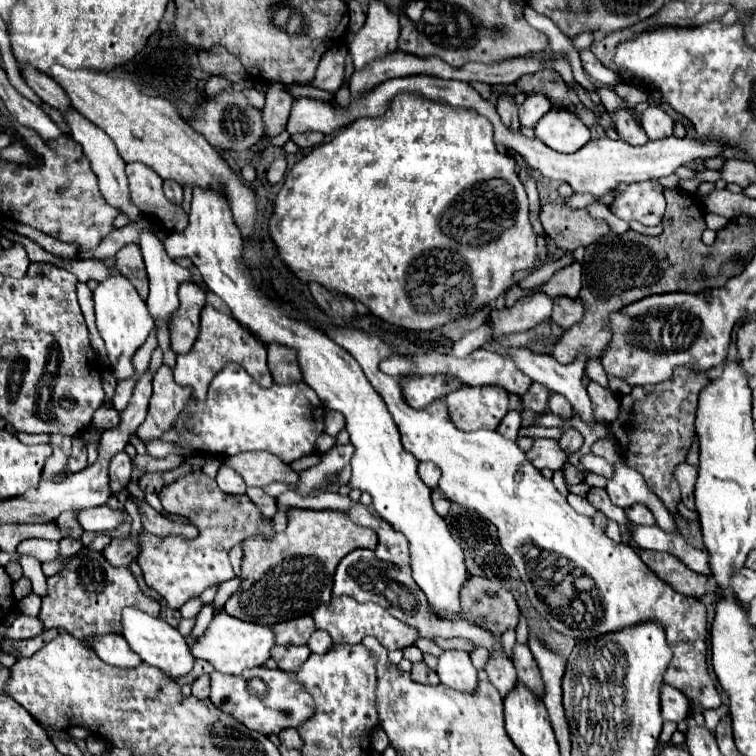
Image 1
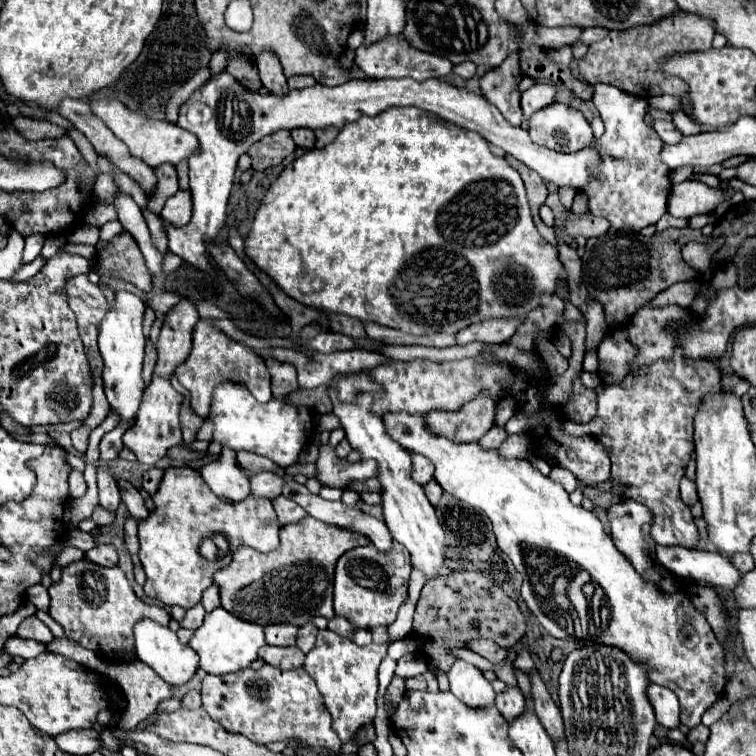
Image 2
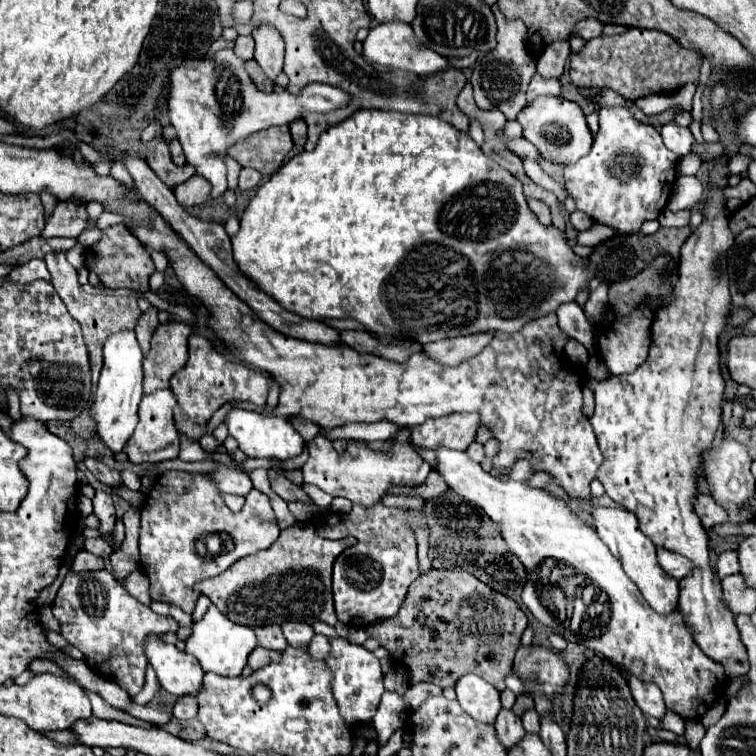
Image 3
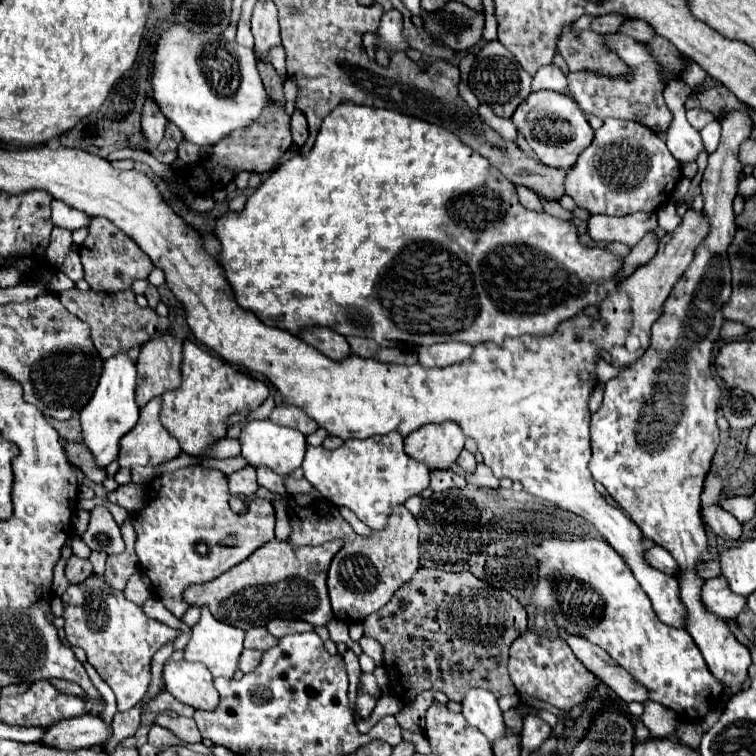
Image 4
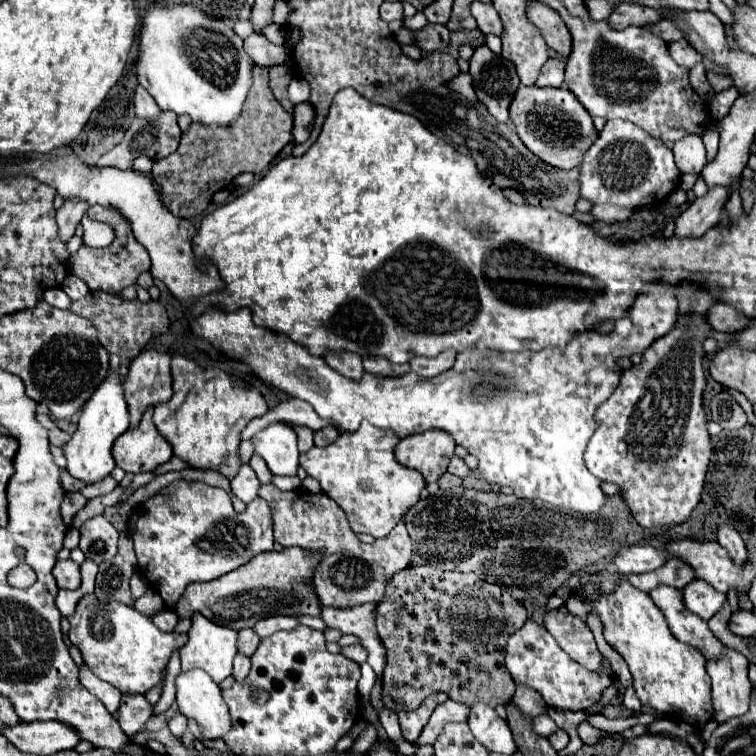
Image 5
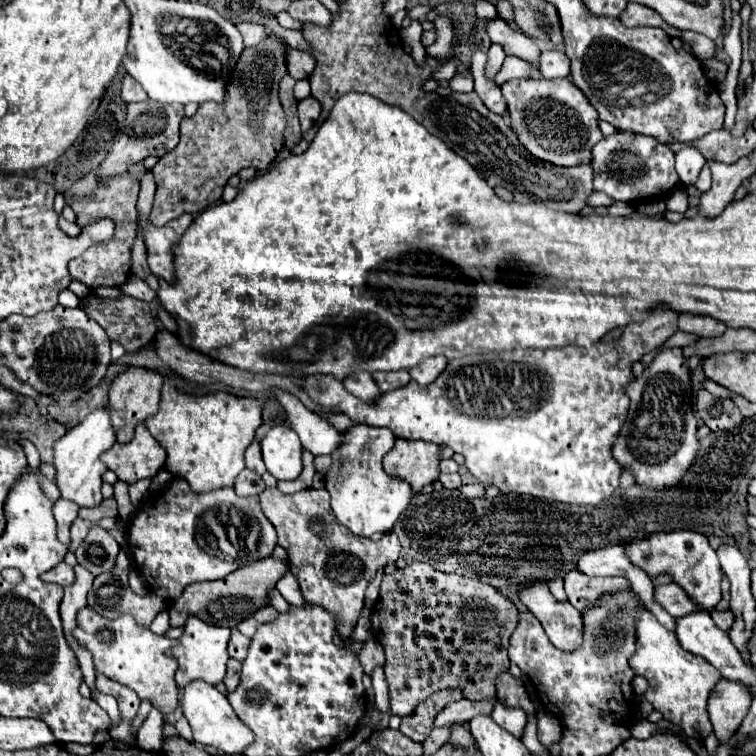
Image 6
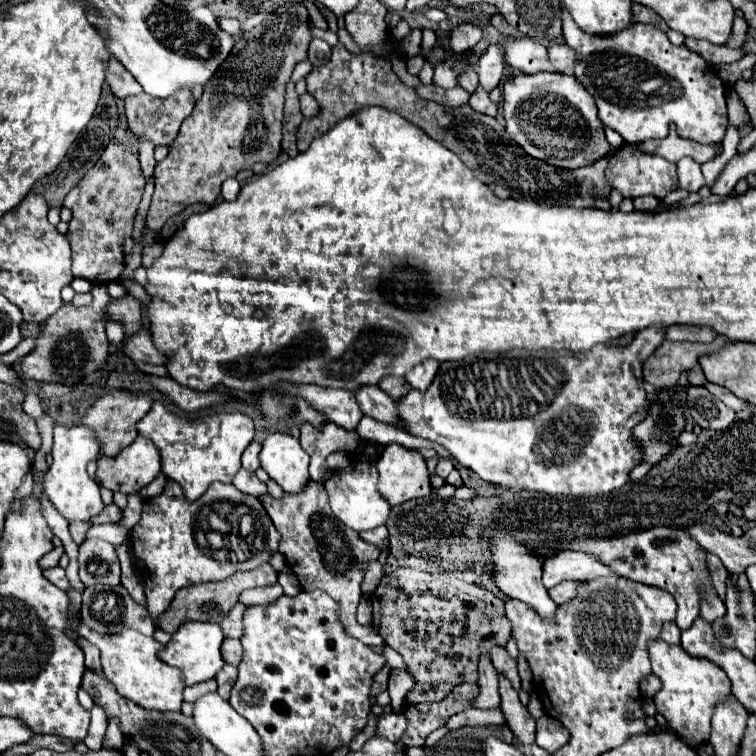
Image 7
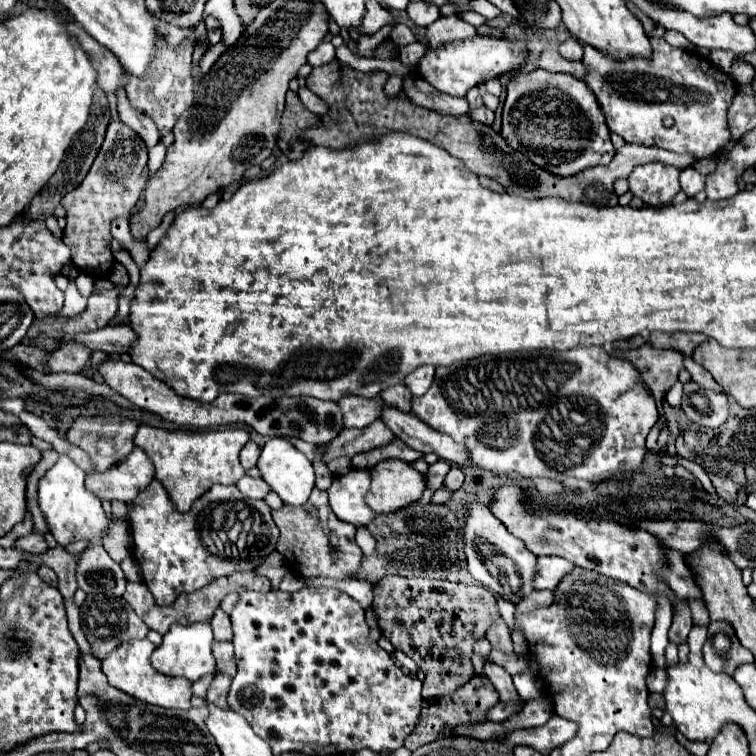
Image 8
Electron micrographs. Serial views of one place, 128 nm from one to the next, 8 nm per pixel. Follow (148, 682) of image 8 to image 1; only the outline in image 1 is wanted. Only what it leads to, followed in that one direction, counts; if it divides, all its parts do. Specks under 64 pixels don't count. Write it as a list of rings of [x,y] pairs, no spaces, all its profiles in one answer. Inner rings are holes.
[[[82,550],[76,554],[62,572],[48,578],[48,596],[42,598],[40,620],[44,628],[64,628],[78,640],[88,636],[122,634],[122,608],[140,608],[150,616],[160,614],[160,604],[144,596],[128,568],[114,568],[102,556],[102,552]]]

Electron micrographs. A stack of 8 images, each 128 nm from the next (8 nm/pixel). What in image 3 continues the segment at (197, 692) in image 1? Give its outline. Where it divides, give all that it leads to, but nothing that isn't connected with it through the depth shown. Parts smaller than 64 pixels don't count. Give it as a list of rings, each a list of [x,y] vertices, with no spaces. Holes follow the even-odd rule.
[[[182,696],[182,698],[176,698],[174,706],[172,706],[172,714],[176,718],[182,718],[182,720],[192,720],[196,718],[196,712],[198,712],[198,700],[196,696]]]

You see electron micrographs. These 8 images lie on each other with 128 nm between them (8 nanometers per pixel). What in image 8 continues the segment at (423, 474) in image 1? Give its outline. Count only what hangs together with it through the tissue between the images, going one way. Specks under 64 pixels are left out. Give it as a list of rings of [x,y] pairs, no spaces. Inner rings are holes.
[[[350,470],[344,476],[334,476],[328,488],[328,500],[332,512],[354,526],[366,526],[372,522],[374,512],[364,504],[364,496],[370,488],[370,472]]]

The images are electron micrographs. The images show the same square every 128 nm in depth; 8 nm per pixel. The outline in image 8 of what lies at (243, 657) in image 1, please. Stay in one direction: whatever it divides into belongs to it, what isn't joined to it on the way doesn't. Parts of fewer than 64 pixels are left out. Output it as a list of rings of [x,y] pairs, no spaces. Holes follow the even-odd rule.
[[[172,624],[172,628],[162,636],[162,644],[156,646],[156,650],[152,652],[152,666],[166,676],[184,676],[190,682],[196,682],[200,676],[204,674],[214,674],[216,670],[216,662],[212,656],[212,628],[210,624],[190,624],[190,626],[182,626],[182,624]]]

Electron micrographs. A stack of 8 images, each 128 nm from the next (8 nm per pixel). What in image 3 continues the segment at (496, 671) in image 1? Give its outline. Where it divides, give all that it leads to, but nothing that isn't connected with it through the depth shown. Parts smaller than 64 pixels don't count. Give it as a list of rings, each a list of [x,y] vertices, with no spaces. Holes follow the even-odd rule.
[[[502,710],[500,716],[496,718],[494,728],[496,728],[496,738],[506,750],[512,750],[518,742],[522,742],[526,734],[520,724],[520,718],[512,710]]]

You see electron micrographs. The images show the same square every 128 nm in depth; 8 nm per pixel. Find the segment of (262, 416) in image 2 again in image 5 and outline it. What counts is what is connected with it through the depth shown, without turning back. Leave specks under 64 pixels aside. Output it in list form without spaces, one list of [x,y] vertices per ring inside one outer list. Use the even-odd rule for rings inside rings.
[[[278,422],[270,424],[268,428],[260,430],[254,438],[256,454],[264,458],[266,466],[272,474],[278,476],[296,476],[298,470],[298,446],[296,446],[296,432]]]

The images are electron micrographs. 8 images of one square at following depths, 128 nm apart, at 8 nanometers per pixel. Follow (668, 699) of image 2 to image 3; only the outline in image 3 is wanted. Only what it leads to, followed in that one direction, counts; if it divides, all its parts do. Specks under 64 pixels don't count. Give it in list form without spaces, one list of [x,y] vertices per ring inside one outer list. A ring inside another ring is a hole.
[[[624,670],[624,676],[628,680],[628,688],[632,692],[632,698],[640,706],[640,710],[648,716],[664,718],[666,708],[664,708],[662,696],[660,696],[660,688],[656,688],[656,684],[644,684],[642,680],[636,680],[636,676],[628,674],[626,670]]]

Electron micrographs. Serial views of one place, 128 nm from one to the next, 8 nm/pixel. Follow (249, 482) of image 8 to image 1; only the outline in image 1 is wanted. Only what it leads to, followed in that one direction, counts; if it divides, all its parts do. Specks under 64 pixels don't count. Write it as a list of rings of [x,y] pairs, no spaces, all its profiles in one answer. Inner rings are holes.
[[[228,464],[220,466],[220,470],[216,474],[216,482],[218,482],[220,490],[226,494],[244,494],[246,492],[246,484],[244,484],[242,476]]]

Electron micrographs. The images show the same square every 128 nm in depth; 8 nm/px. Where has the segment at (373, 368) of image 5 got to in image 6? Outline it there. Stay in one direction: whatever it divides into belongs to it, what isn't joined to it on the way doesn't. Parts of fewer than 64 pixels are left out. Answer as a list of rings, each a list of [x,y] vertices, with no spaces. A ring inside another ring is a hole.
[[[398,370],[398,372],[374,372],[372,374],[378,388],[382,392],[390,392],[390,390],[396,390],[396,388],[402,388],[410,382],[410,374],[406,370]]]

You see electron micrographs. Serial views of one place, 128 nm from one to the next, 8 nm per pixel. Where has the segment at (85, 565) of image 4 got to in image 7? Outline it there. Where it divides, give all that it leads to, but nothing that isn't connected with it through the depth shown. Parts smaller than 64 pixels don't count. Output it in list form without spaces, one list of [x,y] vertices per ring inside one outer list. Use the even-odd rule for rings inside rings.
[[[54,566],[54,568],[48,568],[48,570],[44,570],[44,578],[46,580],[50,580],[54,586],[58,586],[60,590],[68,590],[70,586],[68,586],[68,578],[66,578],[66,574],[64,574],[64,568],[60,568],[60,566]]]

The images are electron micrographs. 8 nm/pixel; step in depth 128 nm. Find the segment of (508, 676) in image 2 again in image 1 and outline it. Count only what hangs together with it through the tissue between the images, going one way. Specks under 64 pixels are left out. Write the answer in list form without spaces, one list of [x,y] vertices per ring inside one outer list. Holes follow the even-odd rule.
[[[354,550],[350,554],[346,554],[334,574],[334,588],[332,588],[334,596],[350,596],[356,602],[376,602],[382,608],[386,608],[394,618],[398,618],[400,622],[416,628],[416,632],[422,638],[470,638],[472,642],[476,642],[478,646],[482,646],[492,654],[495,649],[496,639],[492,634],[488,634],[486,630],[462,622],[462,620],[442,620],[434,614],[428,612],[428,600],[424,596],[424,592],[414,584],[412,574],[410,574],[410,566],[396,566],[384,560],[378,560],[374,550]]]

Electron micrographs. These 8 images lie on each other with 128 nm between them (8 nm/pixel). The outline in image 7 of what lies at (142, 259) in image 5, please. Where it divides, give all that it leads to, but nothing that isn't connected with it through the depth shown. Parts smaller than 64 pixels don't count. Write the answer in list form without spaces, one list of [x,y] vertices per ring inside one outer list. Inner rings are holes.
[[[114,138],[104,150],[94,168],[68,192],[64,206],[72,210],[66,238],[72,248],[72,272],[94,284],[118,280],[124,270],[124,238],[132,236],[132,222],[144,190],[144,174],[138,162],[138,152],[132,146],[120,144]]]

